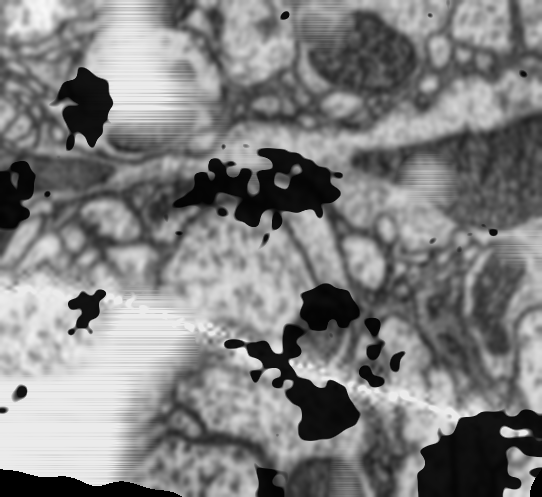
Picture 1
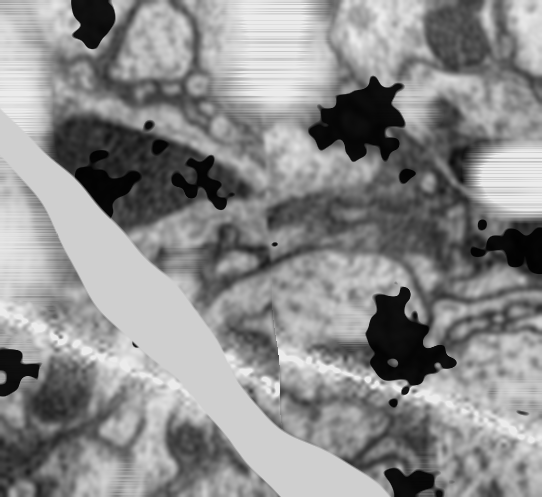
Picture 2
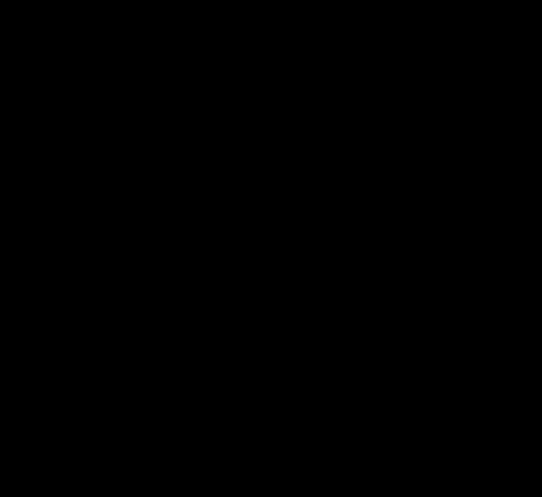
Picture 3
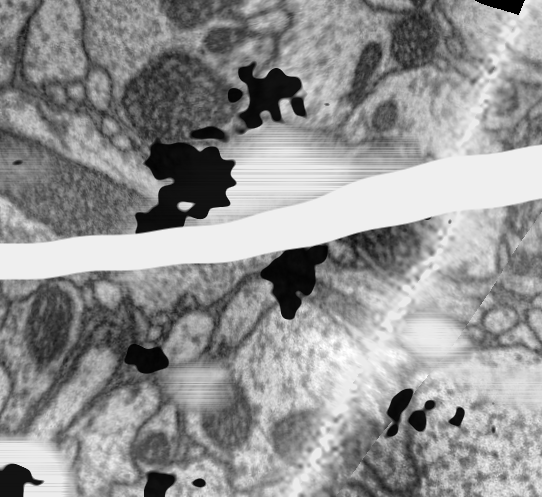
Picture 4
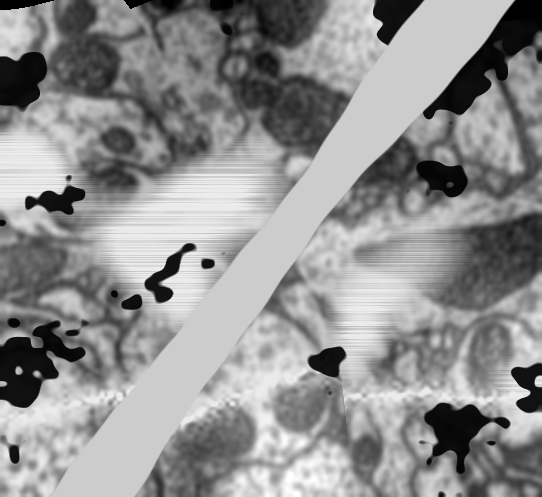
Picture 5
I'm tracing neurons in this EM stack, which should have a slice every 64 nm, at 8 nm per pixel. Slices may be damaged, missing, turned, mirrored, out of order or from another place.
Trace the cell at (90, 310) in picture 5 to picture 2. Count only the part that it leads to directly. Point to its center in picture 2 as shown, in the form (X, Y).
(500, 278)

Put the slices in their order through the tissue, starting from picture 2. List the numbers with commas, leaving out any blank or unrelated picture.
2, 5, 1, 4

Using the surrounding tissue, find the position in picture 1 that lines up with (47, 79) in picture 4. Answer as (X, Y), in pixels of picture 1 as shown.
(489, 43)

